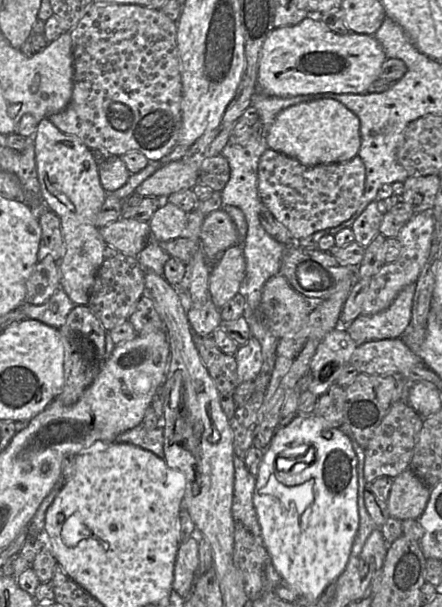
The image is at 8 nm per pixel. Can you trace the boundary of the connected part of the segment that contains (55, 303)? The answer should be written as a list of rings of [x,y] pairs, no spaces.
[[[60,287],[46,303],[42,305],[23,303],[18,308],[24,312],[28,319],[38,320],[59,330],[75,306]]]

